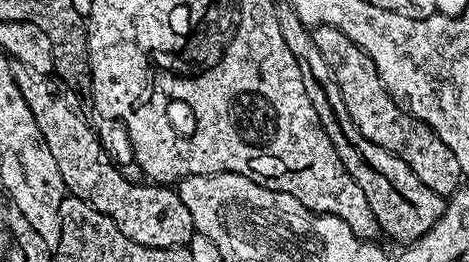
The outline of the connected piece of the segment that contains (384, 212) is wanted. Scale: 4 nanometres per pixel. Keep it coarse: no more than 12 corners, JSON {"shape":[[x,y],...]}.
{"shape":[[281,18],[303,88],[380,233],[418,242],[443,216],[399,156],[351,121],[310,27]]}

